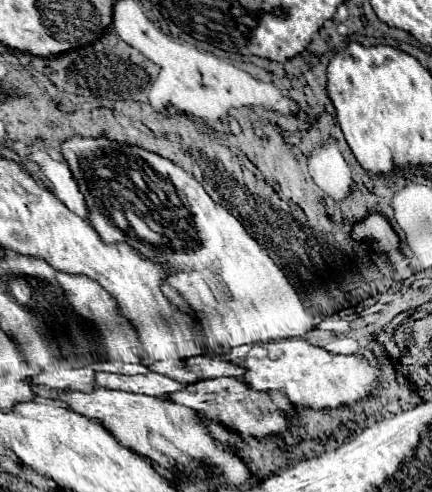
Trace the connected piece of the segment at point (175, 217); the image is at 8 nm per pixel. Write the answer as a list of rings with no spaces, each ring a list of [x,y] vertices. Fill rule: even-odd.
[[[71,138],[63,142],[61,148],[85,194],[89,220],[97,234],[105,242],[125,242],[149,260],[175,270],[175,276],[167,278],[167,282],[179,290],[193,308],[209,350],[301,338],[317,328],[321,316],[313,316],[303,308],[283,270],[247,234],[233,214],[211,200],[193,174],[159,154],[107,138]],[[105,202],[109,202],[109,210]],[[121,202],[129,202],[135,210],[151,216],[165,230],[171,230],[165,232],[169,244],[153,246],[137,238],[131,228],[119,228],[111,214]]]

